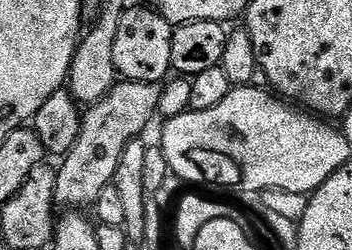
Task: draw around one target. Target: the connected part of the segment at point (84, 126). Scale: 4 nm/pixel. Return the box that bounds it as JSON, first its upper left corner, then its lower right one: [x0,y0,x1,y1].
[55,79,161,211]

